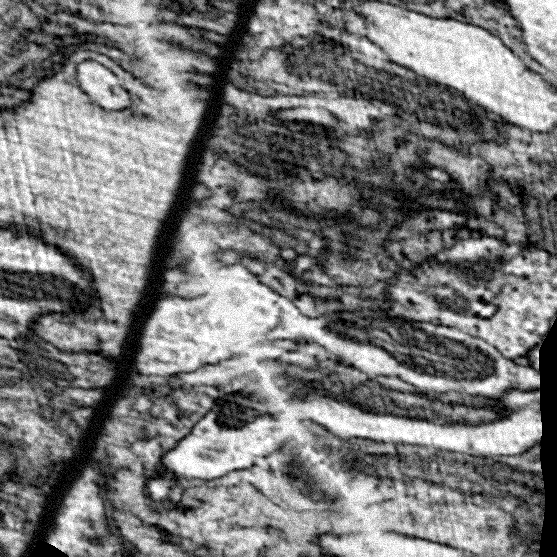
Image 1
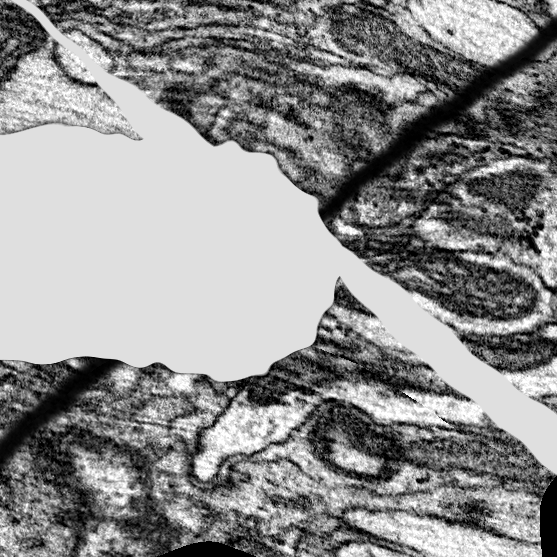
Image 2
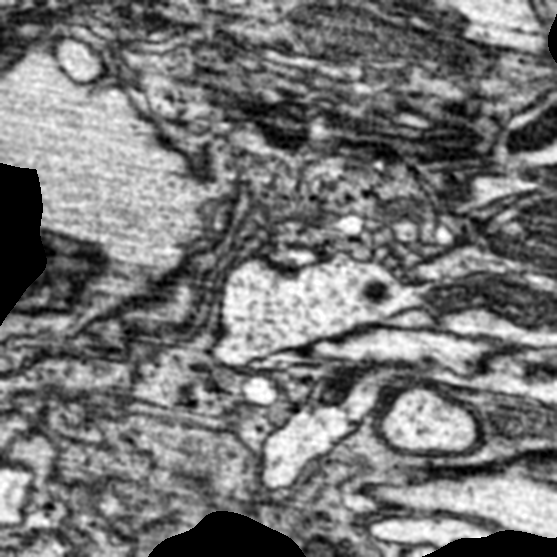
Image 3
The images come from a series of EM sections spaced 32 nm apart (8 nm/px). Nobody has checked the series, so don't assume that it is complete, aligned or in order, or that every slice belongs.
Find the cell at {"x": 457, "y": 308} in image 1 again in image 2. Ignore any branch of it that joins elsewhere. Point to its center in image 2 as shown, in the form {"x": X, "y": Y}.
{"x": 545, "y": 208}

